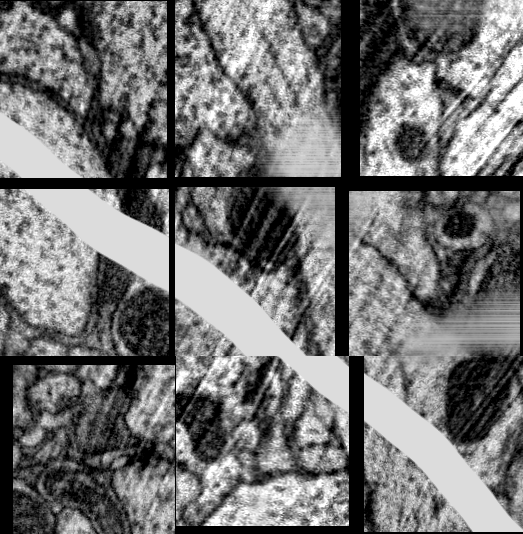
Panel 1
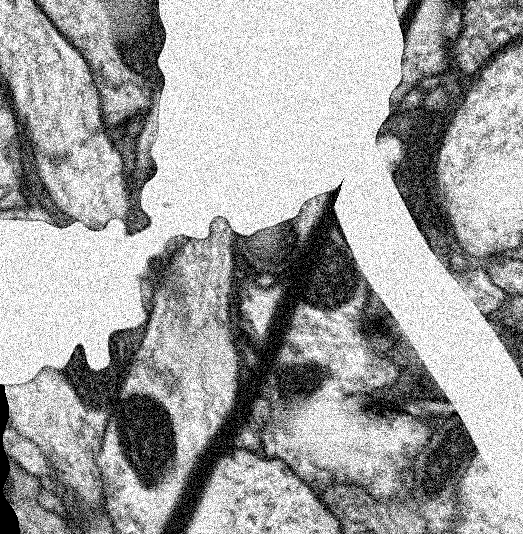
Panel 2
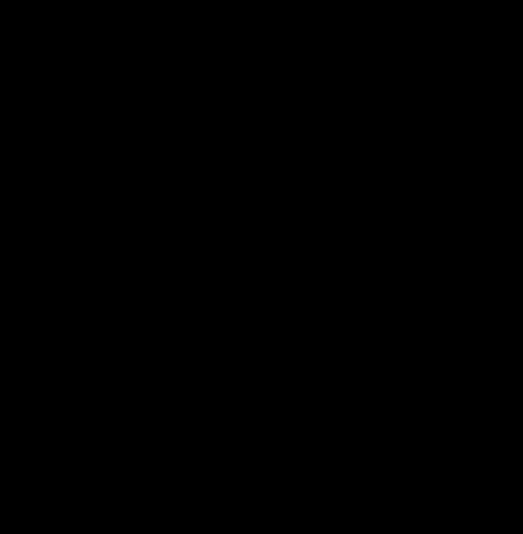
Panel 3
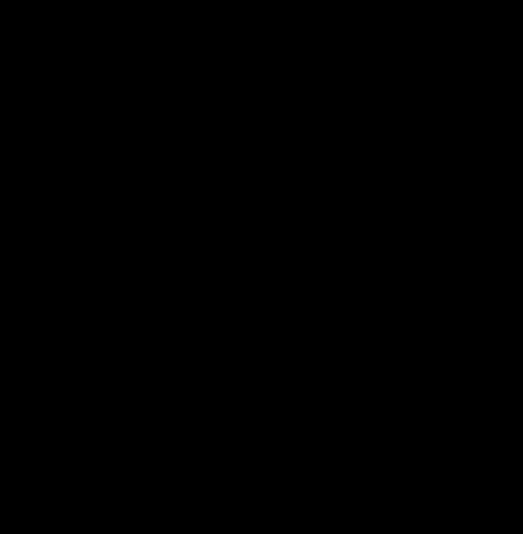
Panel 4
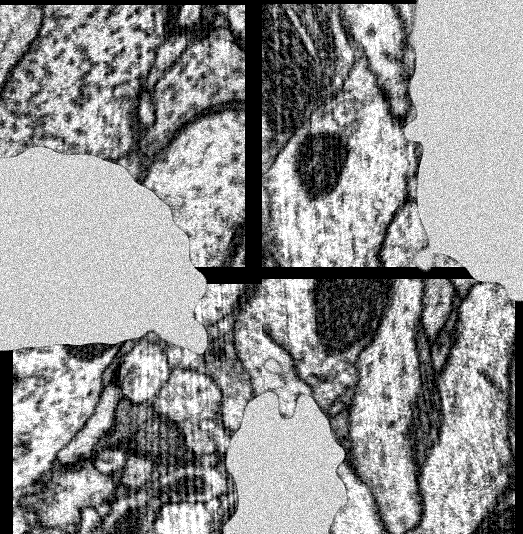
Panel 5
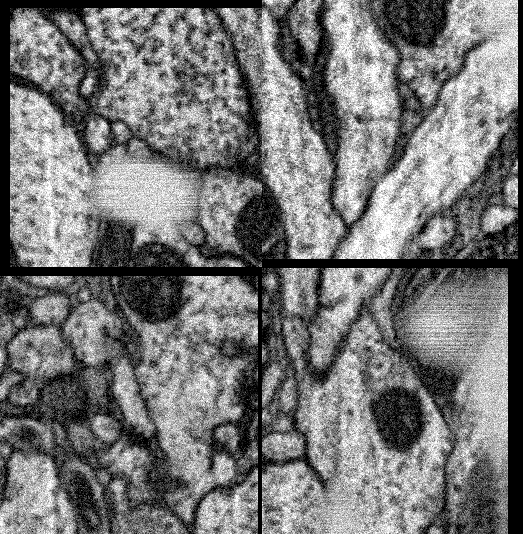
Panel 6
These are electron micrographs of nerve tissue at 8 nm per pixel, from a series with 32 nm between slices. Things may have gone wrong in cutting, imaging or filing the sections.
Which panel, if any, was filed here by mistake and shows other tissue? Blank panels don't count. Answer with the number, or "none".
none

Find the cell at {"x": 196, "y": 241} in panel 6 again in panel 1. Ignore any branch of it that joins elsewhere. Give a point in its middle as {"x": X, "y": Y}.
{"x": 190, "y": 217}

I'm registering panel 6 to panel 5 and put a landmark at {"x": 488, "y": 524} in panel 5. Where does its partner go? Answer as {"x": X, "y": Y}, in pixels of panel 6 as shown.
{"x": 266, "y": 197}

